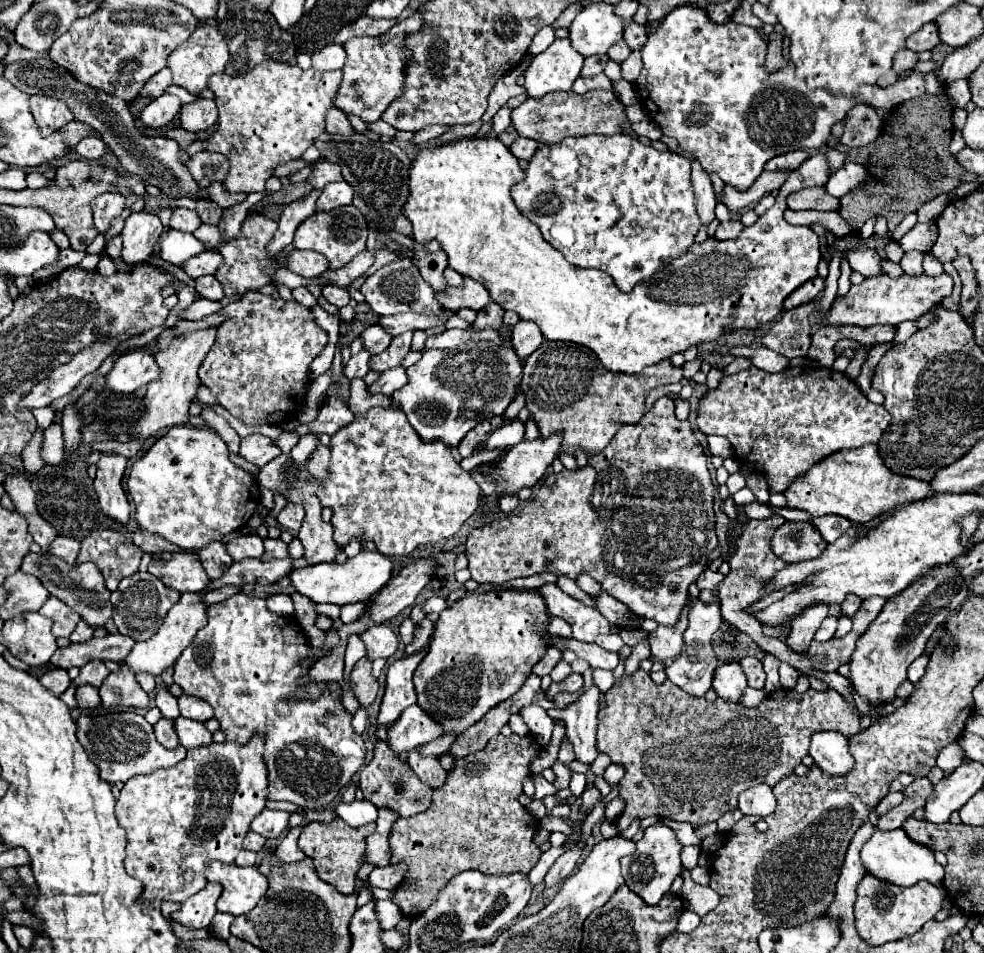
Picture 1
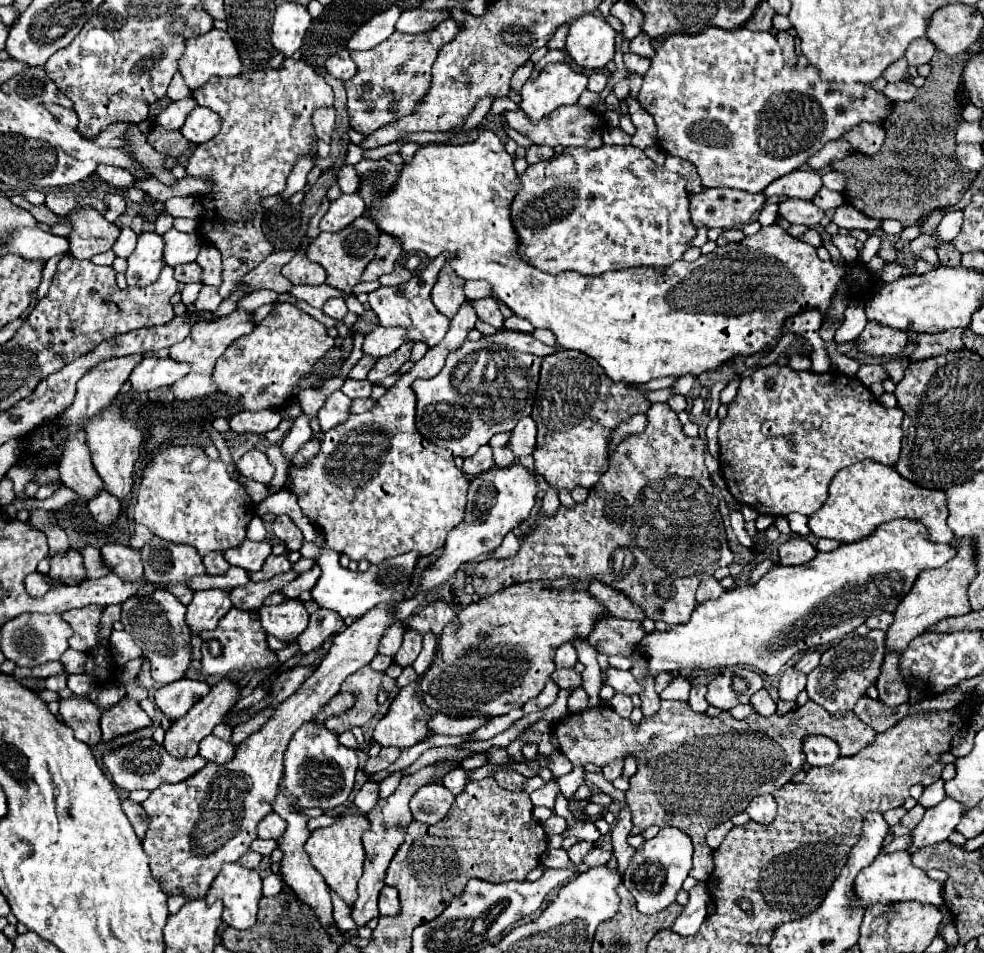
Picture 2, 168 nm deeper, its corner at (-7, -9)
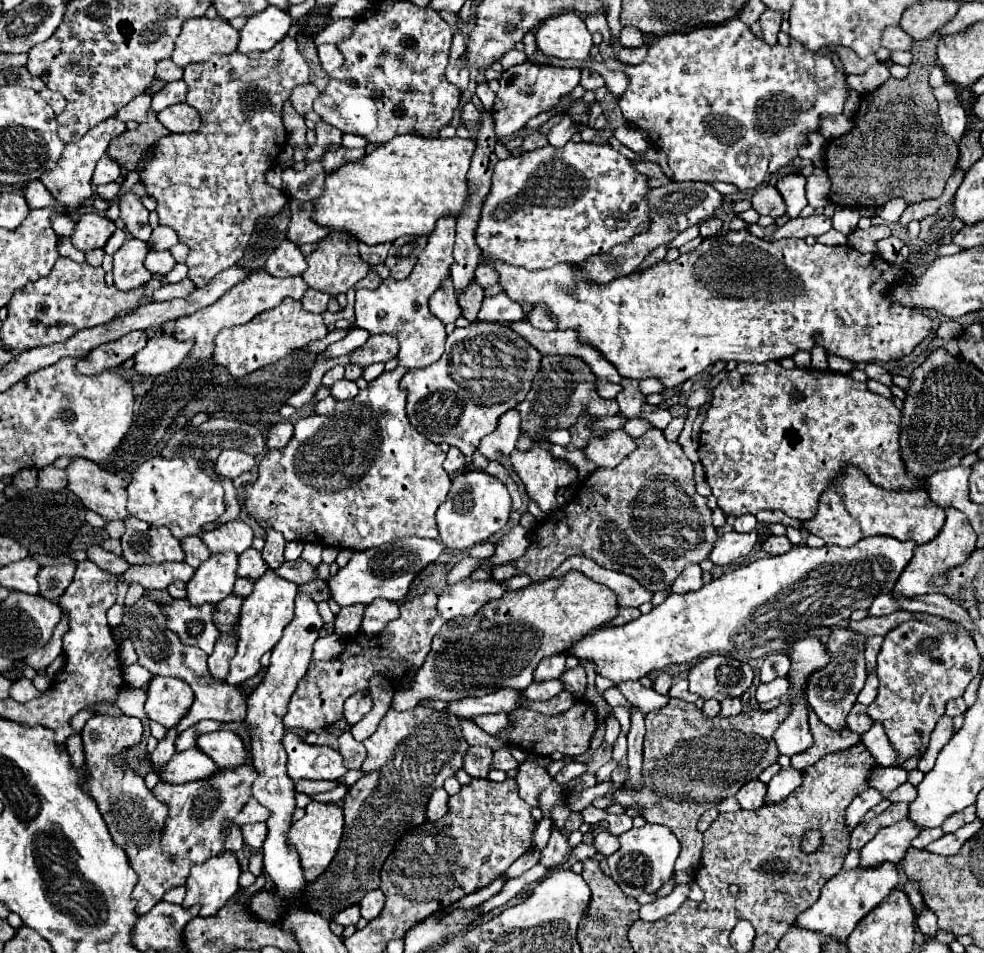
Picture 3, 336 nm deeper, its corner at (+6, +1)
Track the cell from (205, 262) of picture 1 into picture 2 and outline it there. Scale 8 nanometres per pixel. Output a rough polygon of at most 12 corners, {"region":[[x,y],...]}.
{"region":[[198,263],[174,267],[174,277],[180,283],[200,283],[202,269]]}

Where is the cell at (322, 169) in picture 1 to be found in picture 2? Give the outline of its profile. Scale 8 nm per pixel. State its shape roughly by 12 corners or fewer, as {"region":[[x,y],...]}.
{"region":[[352,165],[338,171],[342,193],[358,193],[358,173]]}

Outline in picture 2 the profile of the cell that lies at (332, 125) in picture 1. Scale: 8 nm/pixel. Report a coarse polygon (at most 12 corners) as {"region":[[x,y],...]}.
{"region":[[318,109],[312,115],[316,137],[330,143],[334,109]]}

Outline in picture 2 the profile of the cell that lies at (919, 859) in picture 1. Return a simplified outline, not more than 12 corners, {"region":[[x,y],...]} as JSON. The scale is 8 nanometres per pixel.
{"region":[[906,851],[878,855],[854,879],[860,907],[922,901],[940,907],[942,883]]}

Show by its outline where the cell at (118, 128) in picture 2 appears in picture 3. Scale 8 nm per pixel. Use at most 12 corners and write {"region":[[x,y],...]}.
{"region":[[149,95],[129,101],[115,117],[123,123],[147,119],[151,107]]}

